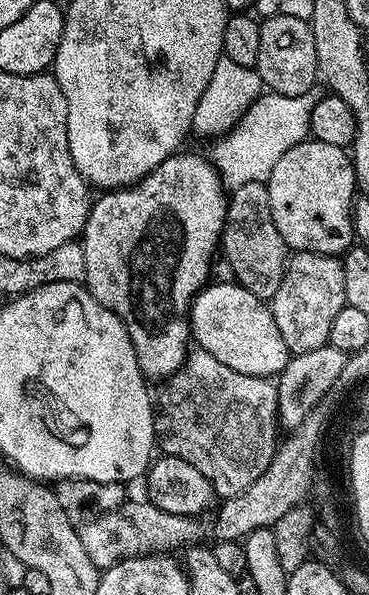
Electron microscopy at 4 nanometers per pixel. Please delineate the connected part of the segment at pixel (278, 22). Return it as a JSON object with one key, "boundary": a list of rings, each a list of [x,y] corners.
{"boundary":[[[270,16],[261,23],[262,50],[258,52],[255,69],[260,73],[265,89],[283,96],[301,96],[318,84],[318,50],[314,50],[312,25],[302,18]]]}

